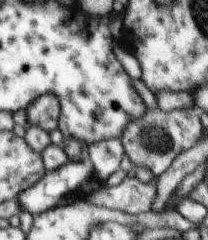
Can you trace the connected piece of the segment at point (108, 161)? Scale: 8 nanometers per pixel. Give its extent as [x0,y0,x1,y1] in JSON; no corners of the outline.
[85,139,124,180]

